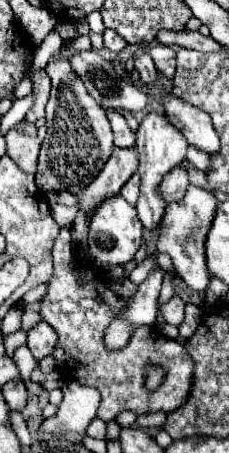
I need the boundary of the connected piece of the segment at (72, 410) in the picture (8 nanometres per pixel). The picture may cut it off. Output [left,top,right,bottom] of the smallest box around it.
[40,380,100,434]

